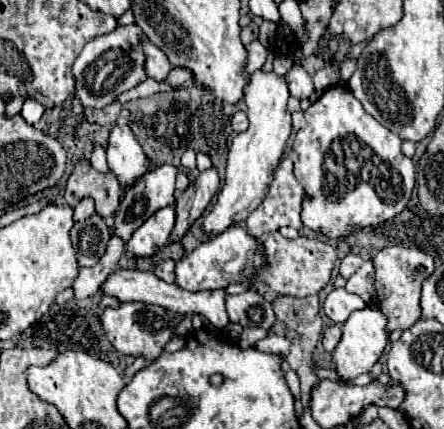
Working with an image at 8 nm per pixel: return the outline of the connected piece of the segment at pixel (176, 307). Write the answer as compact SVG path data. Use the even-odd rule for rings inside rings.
M114 270L106 282L102 284L102 292L106 296L114 296L122 302L144 302L144 304L158 304L170 312L182 314L182 316L192 316L192 314L200 314L204 316L214 328L226 328L228 326L228 312L224 306L224 298L226 298L226 290L202 290L202 292L186 292L180 290L176 284L166 284L164 280L156 278L154 272L142 272L142 270Z

